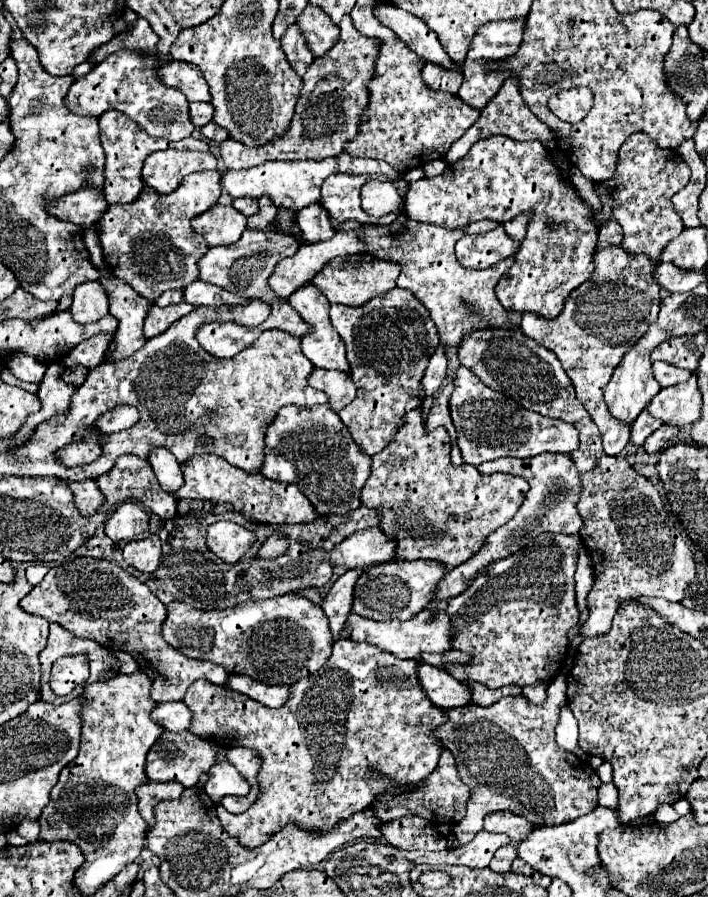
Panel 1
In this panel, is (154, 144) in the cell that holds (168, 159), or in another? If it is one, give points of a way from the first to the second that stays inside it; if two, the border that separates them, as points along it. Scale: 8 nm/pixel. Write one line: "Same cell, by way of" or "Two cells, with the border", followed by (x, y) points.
Two cells, with the border (144, 183), (142, 176), (143, 164), (155, 152), (168, 149), (191, 149), (192, 151), (211, 153)

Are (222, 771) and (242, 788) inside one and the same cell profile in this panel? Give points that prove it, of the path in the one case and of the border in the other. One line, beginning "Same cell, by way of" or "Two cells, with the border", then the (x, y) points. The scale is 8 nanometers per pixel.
Same cell, by way of (231, 782)

